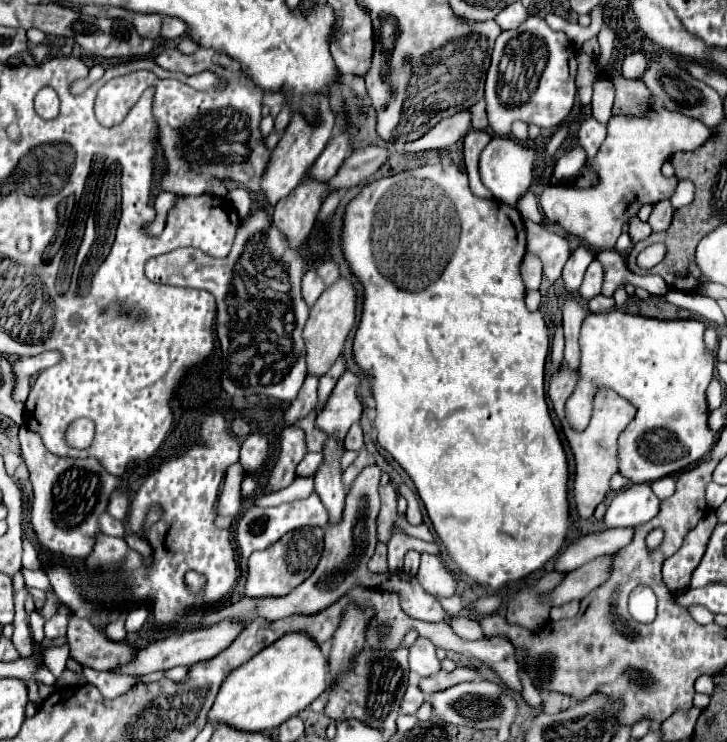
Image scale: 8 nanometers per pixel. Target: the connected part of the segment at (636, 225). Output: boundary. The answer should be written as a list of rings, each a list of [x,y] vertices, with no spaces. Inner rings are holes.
[[[633,217],[633,219],[629,221],[629,235],[631,235],[633,243],[643,241],[643,239],[647,239],[647,237],[651,235],[651,227],[649,227],[649,223],[643,223],[641,219]]]

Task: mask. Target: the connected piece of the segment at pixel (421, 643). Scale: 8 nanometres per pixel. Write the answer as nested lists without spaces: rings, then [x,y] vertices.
[[[419,637],[407,651],[409,651],[411,673],[415,673],[419,677],[429,677],[441,669],[437,655],[435,655],[435,645],[429,643],[429,639]]]

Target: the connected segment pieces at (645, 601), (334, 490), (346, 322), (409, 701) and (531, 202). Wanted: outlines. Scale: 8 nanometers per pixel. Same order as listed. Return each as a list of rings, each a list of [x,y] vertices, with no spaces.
[[[637,587],[629,595],[629,613],[635,621],[651,623],[657,614],[657,597],[649,587]]]
[[[329,437],[325,449],[323,449],[325,461],[315,473],[315,491],[329,513],[329,523],[339,523],[345,507],[345,489],[341,483],[341,467],[339,459],[343,451],[337,445],[335,437]]]
[[[339,279],[329,289],[325,289],[323,295],[317,299],[317,303],[311,307],[307,325],[303,329],[303,341],[305,341],[305,349],[307,349],[307,355],[305,355],[307,375],[313,375],[319,379],[319,375],[325,375],[325,371],[329,371],[329,367],[341,355],[345,339],[355,323],[355,301],[357,301],[357,293],[355,293],[351,281]]]
[[[409,685],[409,689],[405,691],[405,697],[401,701],[401,713],[415,715],[417,709],[421,707],[423,699],[425,699],[425,693],[417,685]]]
[[[527,191],[519,201],[517,201],[517,209],[521,211],[523,217],[535,221],[535,223],[541,223],[543,221],[543,215],[539,211],[539,205],[537,205],[537,199],[531,191]]]

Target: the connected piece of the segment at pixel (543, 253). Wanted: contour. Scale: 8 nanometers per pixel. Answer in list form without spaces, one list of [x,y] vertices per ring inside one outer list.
[[[524,223],[526,231],[526,249],[535,253],[543,261],[543,275],[549,283],[555,283],[561,277],[563,265],[567,263],[571,249],[567,239],[561,235],[549,233],[538,224]]]

